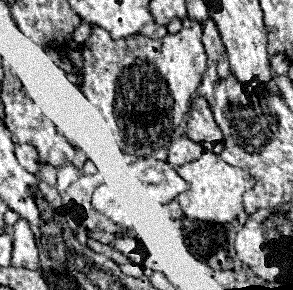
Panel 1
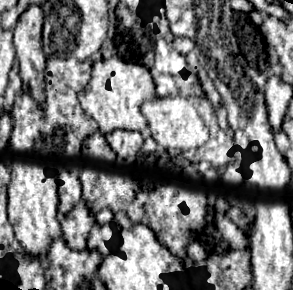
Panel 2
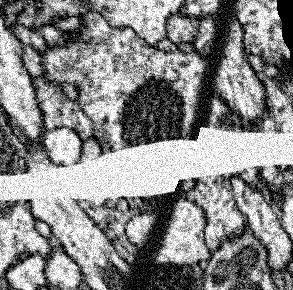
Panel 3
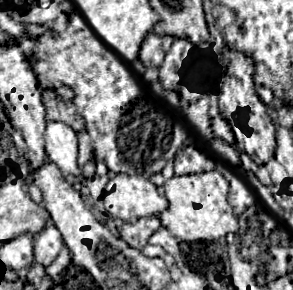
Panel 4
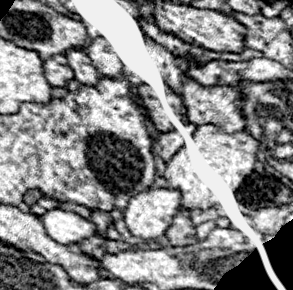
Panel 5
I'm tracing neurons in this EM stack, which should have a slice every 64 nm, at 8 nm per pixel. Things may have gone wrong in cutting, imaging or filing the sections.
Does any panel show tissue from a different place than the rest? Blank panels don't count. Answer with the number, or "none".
none

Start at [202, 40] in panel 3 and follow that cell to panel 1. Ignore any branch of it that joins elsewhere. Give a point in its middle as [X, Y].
[197, 9]

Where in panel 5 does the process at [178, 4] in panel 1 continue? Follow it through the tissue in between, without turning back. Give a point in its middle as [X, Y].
[58, 72]

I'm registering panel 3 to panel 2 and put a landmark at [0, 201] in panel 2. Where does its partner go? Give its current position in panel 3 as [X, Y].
[246, 22]

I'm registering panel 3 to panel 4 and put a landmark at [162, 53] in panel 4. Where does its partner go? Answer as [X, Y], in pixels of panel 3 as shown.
[191, 37]

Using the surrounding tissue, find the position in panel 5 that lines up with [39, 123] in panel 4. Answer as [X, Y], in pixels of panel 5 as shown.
[37, 229]

